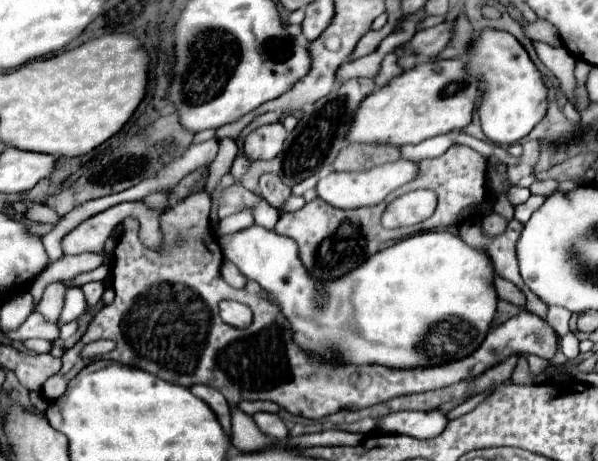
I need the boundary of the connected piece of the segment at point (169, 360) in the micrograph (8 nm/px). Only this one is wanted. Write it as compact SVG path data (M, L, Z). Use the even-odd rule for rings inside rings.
M202 190L162 214L162 248L158 252L140 242L138 222L132 218L124 222L124 234L114 250L112 266L112 286L116 290L114 304L104 306L90 322L86 334L64 352L60 372L48 378L42 386L42 394L48 402L60 398L78 370L90 364L90 358L80 356L82 348L88 342L102 338L116 342L116 348L106 354L110 360L142 368L178 386L190 388L194 384L204 384L216 388L224 394L230 408L236 408L242 400L270 400L290 414L338 412L342 408L372 406L400 394L436 390L464 378L480 376L512 354L536 354L544 360L556 356L556 332L544 318L526 310L492 328L480 348L470 356L440 366L356 366L346 364L340 358L322 358L318 352L308 352L292 340L290 322L256 282L250 280L244 288L236 290L220 278L221 249L214 240L217 237L208 232L210 206L212 200L208 192ZM180 236L184 236L180 248L170 246L172 238ZM220 300L246 304L254 312L252 324L248 328L224 324L218 312Z

